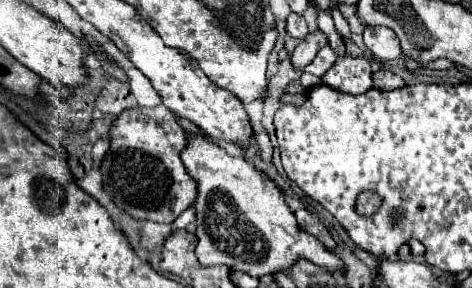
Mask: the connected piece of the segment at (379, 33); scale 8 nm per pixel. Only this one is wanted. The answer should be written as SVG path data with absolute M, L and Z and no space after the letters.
M367 27L363 33L363 39L365 39L365 45L371 49L371 53L381 61L399 59L403 55L395 31L387 27Z

